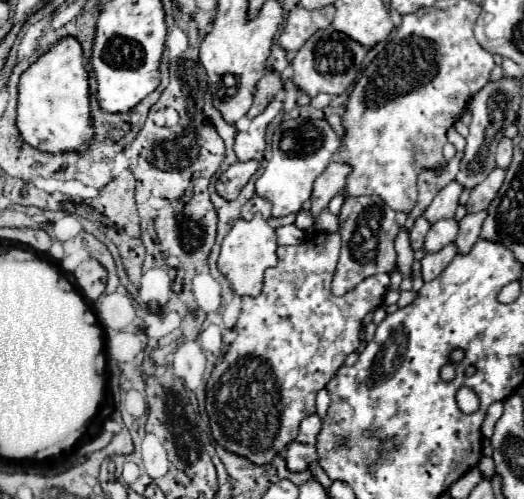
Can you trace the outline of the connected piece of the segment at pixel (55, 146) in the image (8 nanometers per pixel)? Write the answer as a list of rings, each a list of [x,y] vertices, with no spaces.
[[[67,36],[59,40],[21,76],[17,126],[29,146],[47,154],[83,154],[97,138],[91,116],[89,74],[85,70],[81,44],[75,38]]]

